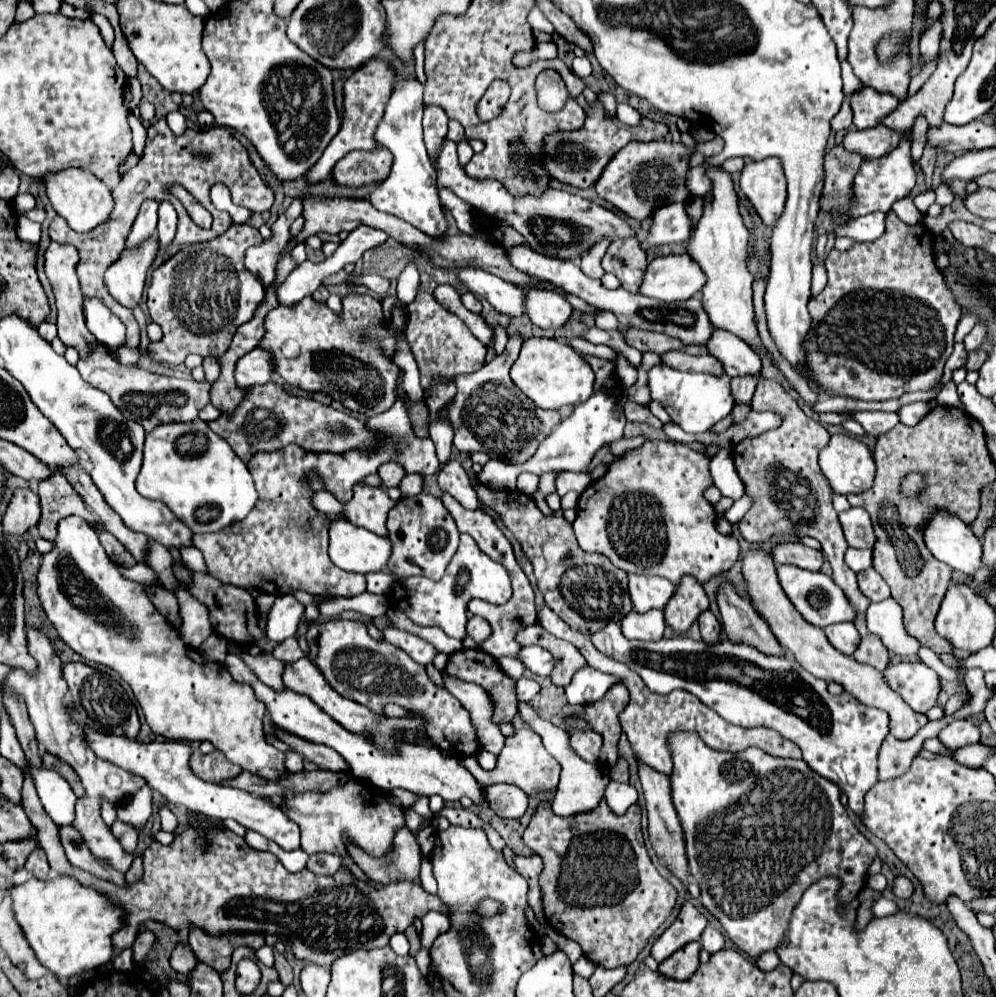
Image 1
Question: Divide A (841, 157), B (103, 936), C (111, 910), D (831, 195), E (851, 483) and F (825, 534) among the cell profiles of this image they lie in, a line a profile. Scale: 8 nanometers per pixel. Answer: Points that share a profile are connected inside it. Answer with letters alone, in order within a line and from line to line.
A D
B C
E
F

